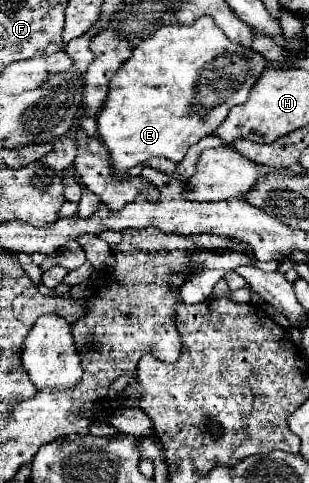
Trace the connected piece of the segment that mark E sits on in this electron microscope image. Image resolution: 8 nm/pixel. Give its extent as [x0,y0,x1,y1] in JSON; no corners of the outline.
[97,16,267,172]

